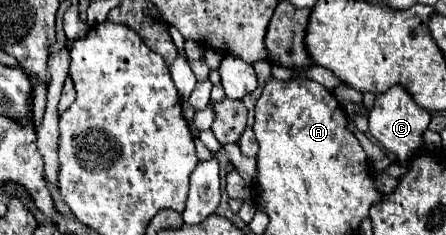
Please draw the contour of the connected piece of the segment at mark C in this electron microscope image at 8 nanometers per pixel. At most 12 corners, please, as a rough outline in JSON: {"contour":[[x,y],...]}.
{"contour":[[394,86],[376,96],[370,134],[400,162],[424,146],[430,112]]}

